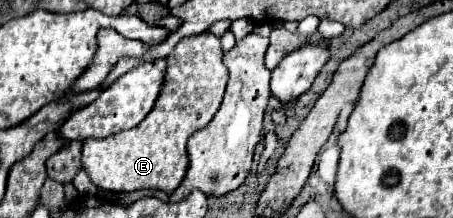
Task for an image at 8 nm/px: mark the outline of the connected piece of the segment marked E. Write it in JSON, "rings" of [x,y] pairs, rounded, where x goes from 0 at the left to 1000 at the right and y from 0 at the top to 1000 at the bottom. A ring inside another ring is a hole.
{"rings":[[[442,156],[442,165],[415,165],[402,174],[375,257],[366,257],[366,349],[358,413],[344,450],[344,486],[336,514],[296,587],[260,606],[238,633],[194,633],[181,661],[181,761],[194,789],[199,826],[243,881],[296,881],[313,862],[331,872],[362,872],[380,890],[415,780],[415,697],[411,651],[424,624],[424,606],[450,587],[468,532],[481,514],[486,468],[494,450],[494,413],[503,385],[503,321],[490,294],[490,220],[486,174],[468,156]]]}

